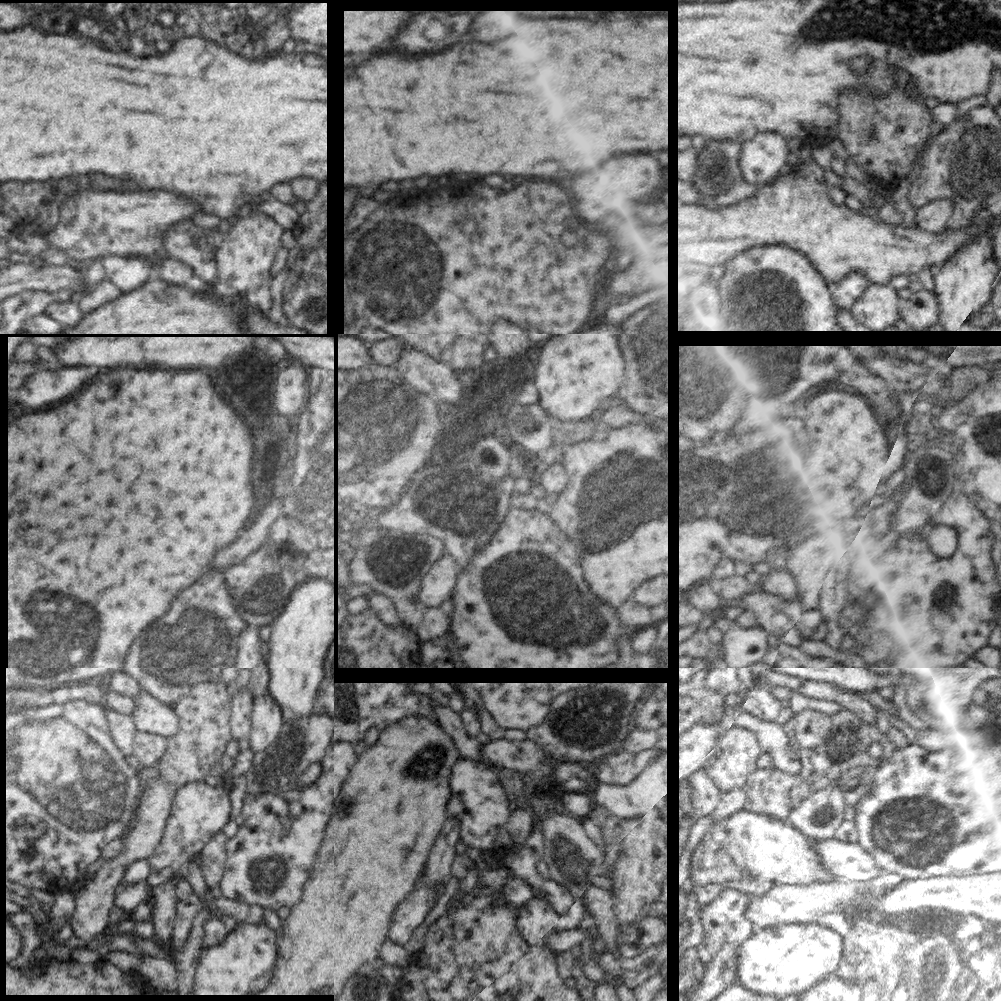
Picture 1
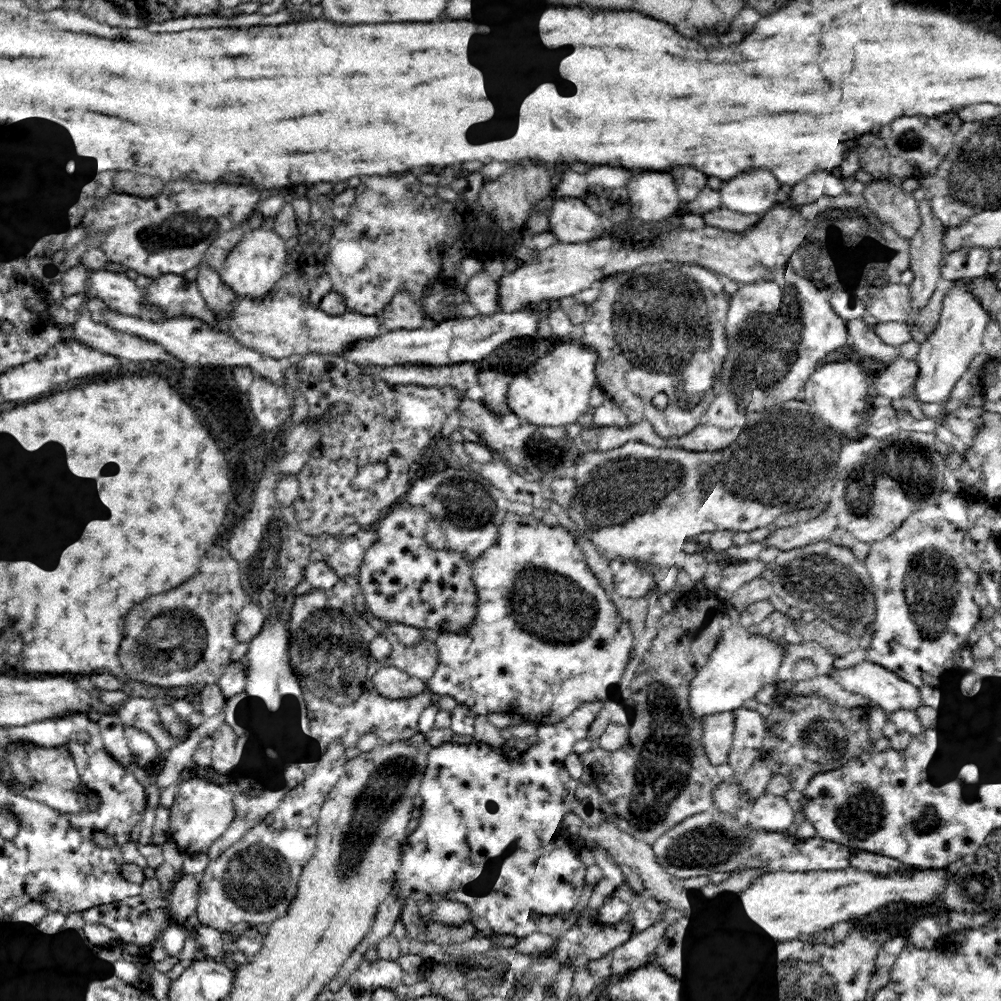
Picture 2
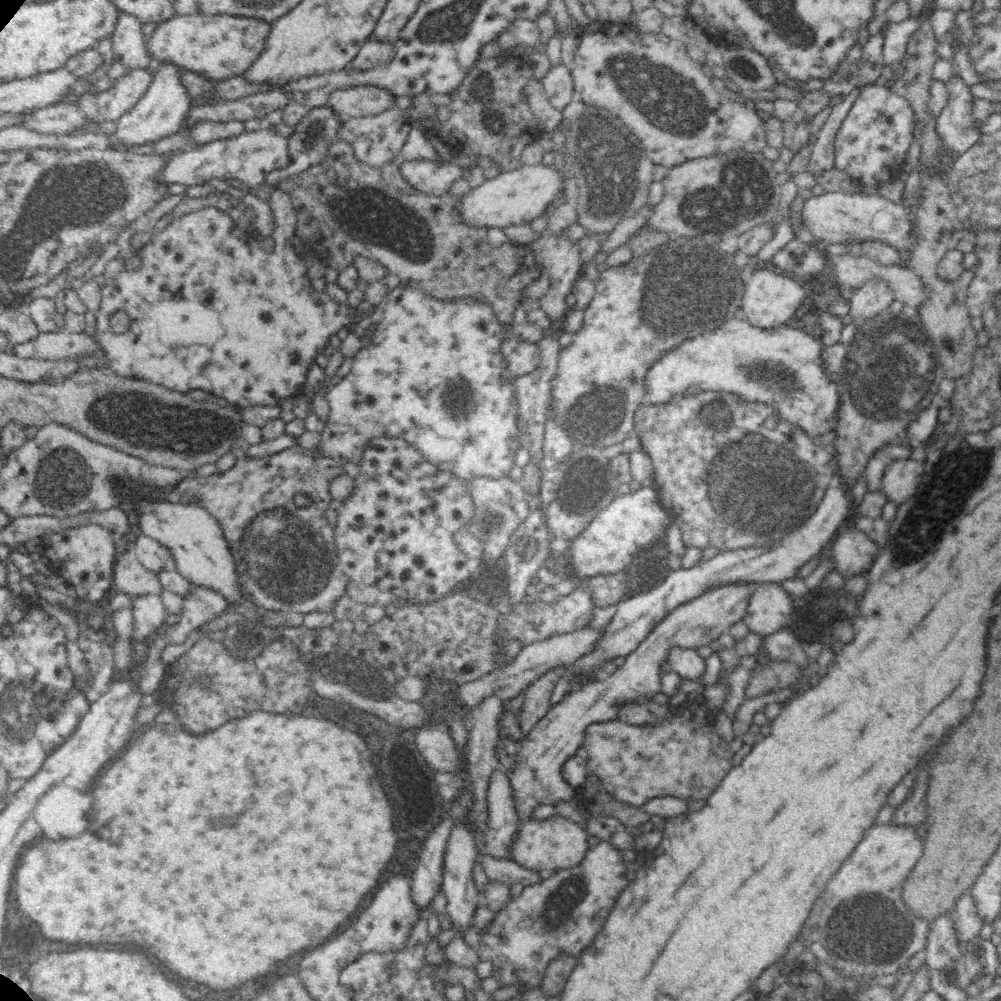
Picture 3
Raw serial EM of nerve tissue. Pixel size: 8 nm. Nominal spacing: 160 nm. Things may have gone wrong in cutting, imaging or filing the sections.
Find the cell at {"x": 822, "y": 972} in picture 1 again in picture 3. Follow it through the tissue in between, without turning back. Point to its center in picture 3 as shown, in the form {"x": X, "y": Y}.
{"x": 217, "y": 47}

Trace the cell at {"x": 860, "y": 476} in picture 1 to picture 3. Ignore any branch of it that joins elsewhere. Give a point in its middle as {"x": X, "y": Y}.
{"x": 770, "y": 298}

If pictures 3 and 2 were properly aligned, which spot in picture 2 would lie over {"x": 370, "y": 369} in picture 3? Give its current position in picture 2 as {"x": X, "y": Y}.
{"x": 525, "y": 697}

